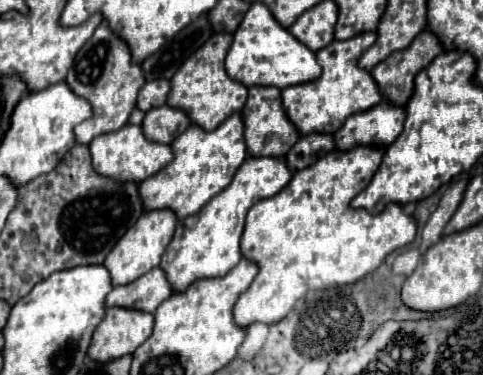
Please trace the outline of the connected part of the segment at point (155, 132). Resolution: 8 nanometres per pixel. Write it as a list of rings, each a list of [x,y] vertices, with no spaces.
[[[168,104],[148,110],[142,120],[142,132],[146,134],[146,138],[162,144],[170,144],[188,126],[190,118],[182,110],[170,108]]]

